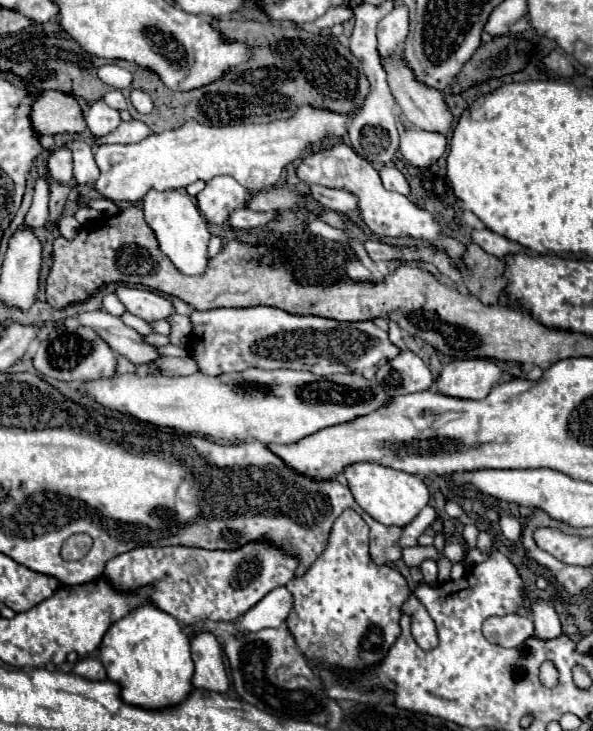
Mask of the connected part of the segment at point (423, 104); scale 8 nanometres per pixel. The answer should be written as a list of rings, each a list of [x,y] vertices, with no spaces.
[[[399,46],[399,48],[397,48],[391,56],[387,56],[387,58],[381,56],[381,64],[383,64],[385,72],[387,72],[387,84],[389,84],[389,88],[391,88],[391,94],[393,94],[393,98],[395,98],[395,102],[401,106],[405,118],[407,118],[413,126],[417,126],[417,128],[421,128],[421,130],[433,130],[433,132],[447,134],[447,132],[451,130],[451,120],[453,120],[453,116],[451,116],[451,112],[447,110],[445,98],[443,98],[443,94],[441,94],[439,90],[429,88],[429,86],[425,86],[421,80],[415,78],[413,70],[409,68],[409,64],[407,64],[405,58],[403,58],[403,46]]]

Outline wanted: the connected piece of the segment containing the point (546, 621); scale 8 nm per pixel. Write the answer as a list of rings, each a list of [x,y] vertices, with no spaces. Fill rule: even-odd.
[[[531,598],[529,614],[531,614],[533,626],[535,626],[535,634],[533,634],[535,638],[551,640],[551,638],[561,636],[561,622],[551,604],[547,604],[541,598]]]

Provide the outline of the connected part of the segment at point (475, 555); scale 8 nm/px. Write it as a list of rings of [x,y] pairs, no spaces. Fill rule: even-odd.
[[[471,548],[471,550],[467,550],[467,552],[465,552],[465,560],[463,560],[463,564],[465,564],[467,568],[471,568],[471,566],[481,564],[485,558],[489,558],[489,556],[487,556],[487,554],[483,554],[479,548]]]

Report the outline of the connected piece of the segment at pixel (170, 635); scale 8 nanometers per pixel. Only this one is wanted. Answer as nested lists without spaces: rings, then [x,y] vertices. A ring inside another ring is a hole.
[[[151,602],[137,606],[109,626],[99,646],[99,658],[107,670],[107,676],[121,686],[121,698],[131,706],[153,710],[173,706],[173,702],[181,702],[181,698],[185,698],[185,694],[193,688],[189,638],[171,614],[159,610]]]

